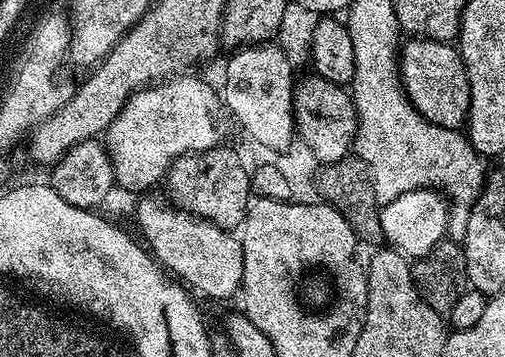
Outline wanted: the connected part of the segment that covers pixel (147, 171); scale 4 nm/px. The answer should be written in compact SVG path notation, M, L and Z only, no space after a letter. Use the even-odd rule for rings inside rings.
M195 74L170 77L150 88L135 92L113 118L105 133L105 147L121 189L143 194L162 181L172 162L190 152L220 147L223 128L219 125L221 96L211 84Z

